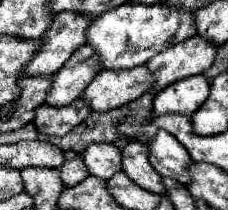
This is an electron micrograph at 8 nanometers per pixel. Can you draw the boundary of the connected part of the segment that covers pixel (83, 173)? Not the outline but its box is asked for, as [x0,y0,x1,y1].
[59,151,89,187]

